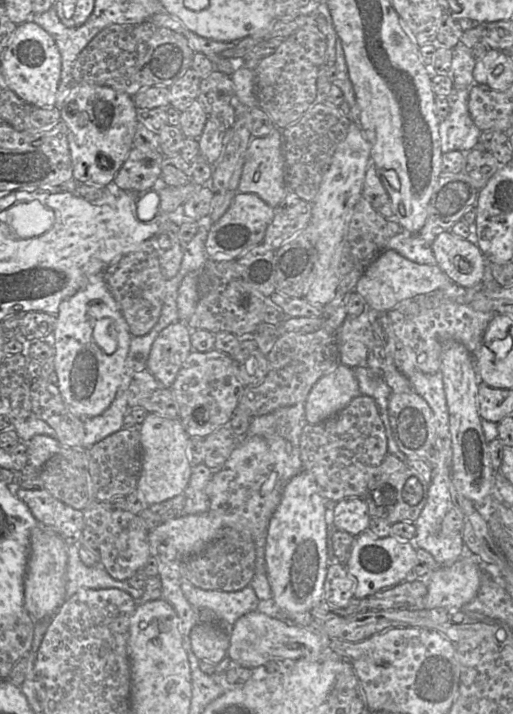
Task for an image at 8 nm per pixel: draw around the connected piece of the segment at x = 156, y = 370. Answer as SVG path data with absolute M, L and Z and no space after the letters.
M177 321L162 329L151 346L146 368L163 386L170 388L187 356L193 350L191 329Z

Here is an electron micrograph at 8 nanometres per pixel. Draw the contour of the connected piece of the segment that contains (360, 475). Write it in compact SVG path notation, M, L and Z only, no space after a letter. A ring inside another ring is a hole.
M366 395L355 397L345 408L321 423L307 423L300 437L300 458L303 468L314 476L320 493L327 502L338 502L349 497L364 499L369 481L387 453L385 427L377 404L373 398Z

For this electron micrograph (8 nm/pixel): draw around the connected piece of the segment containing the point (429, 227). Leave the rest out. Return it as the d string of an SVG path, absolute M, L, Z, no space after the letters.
M429 217L424 227L418 232L403 231L394 234L386 245L386 249L396 251L404 258L422 265L437 265L432 251L432 244L440 230Z

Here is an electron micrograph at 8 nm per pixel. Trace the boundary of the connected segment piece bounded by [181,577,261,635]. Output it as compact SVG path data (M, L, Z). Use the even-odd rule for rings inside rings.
M181 578L181 589L188 602L200 612L211 615L211 619L229 631L238 618L246 613L258 611L261 600L247 586L239 591L204 590Z

